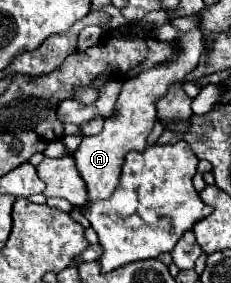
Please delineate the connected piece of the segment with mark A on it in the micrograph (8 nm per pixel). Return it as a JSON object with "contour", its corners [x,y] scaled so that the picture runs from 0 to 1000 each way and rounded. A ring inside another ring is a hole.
{"contour":[[[857,102],[779,117],[771,166],[779,166],[779,194],[753,223],[736,223],[719,237],[667,237],[658,251],[606,258],[589,279],[537,286],[528,329],[511,343],[502,399],[459,420],[442,470],[424,470],[416,484],[355,484],[355,505],[320,534],[320,569],[329,569],[338,611],[364,633],[372,668],[381,668],[372,724],[433,710],[433,703],[468,703],[494,682],[494,668],[519,647],[519,611],[528,611],[537,555],[554,534],[632,527],[632,484],[658,463],[658,442],[675,435],[675,357],[727,322],[736,293],[753,293],[762,279],[797,279],[797,265],[814,265],[814,251],[831,251],[831,237],[848,237],[866,194],[883,180],[874,117]]]}

